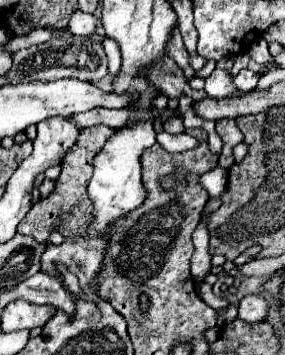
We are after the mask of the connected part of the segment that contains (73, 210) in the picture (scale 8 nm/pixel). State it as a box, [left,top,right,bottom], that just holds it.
[17,126,115,242]

